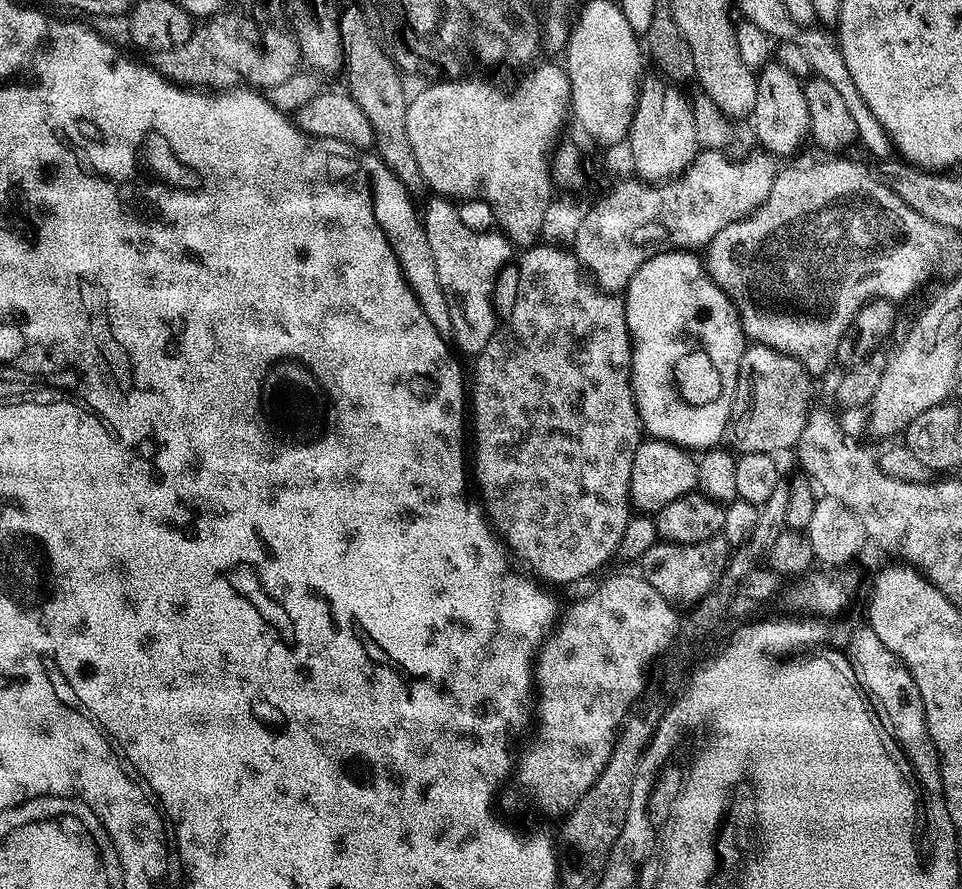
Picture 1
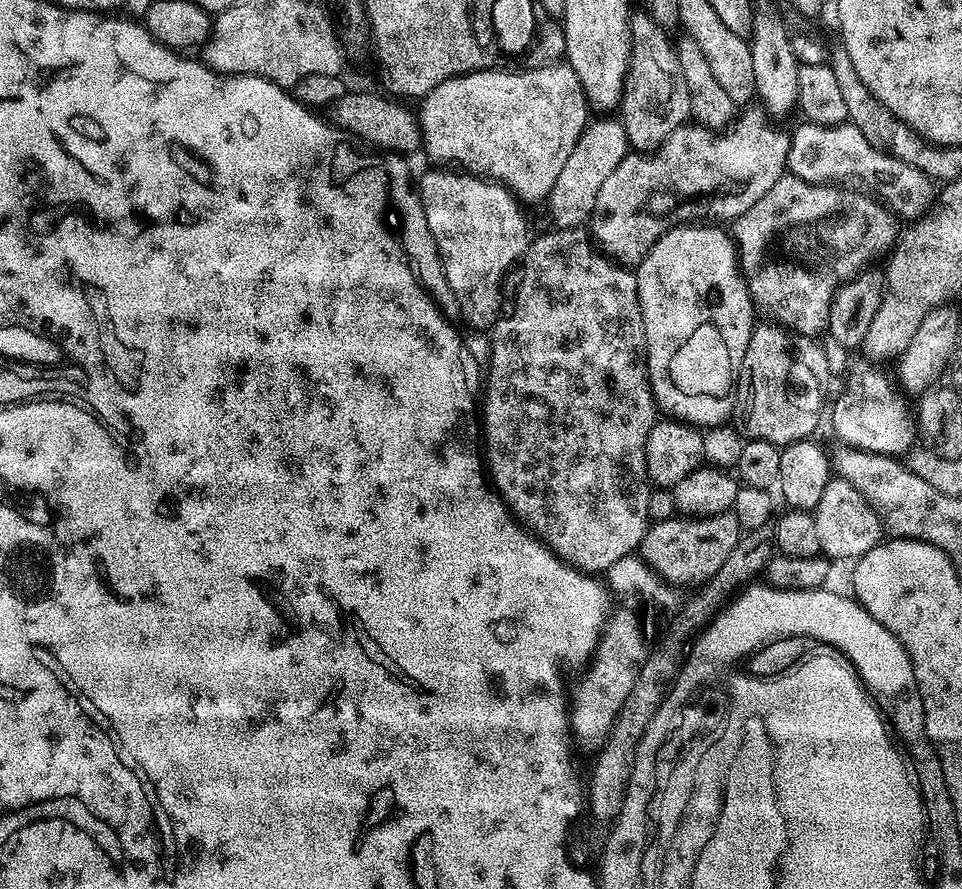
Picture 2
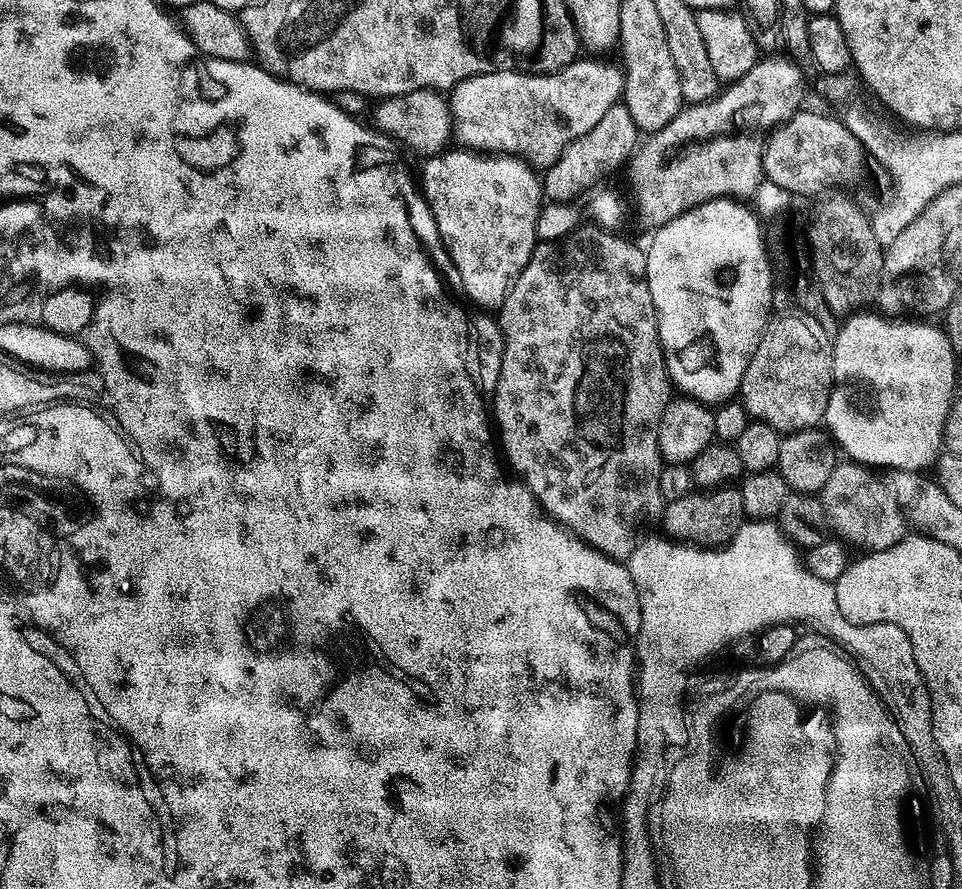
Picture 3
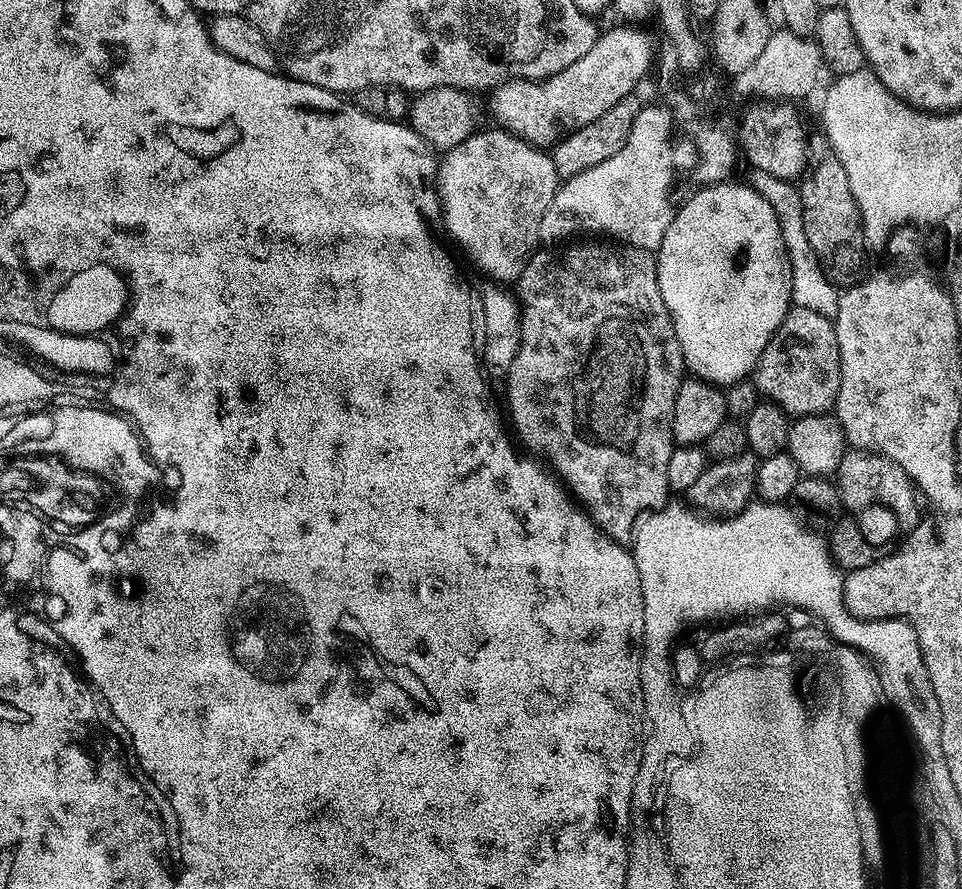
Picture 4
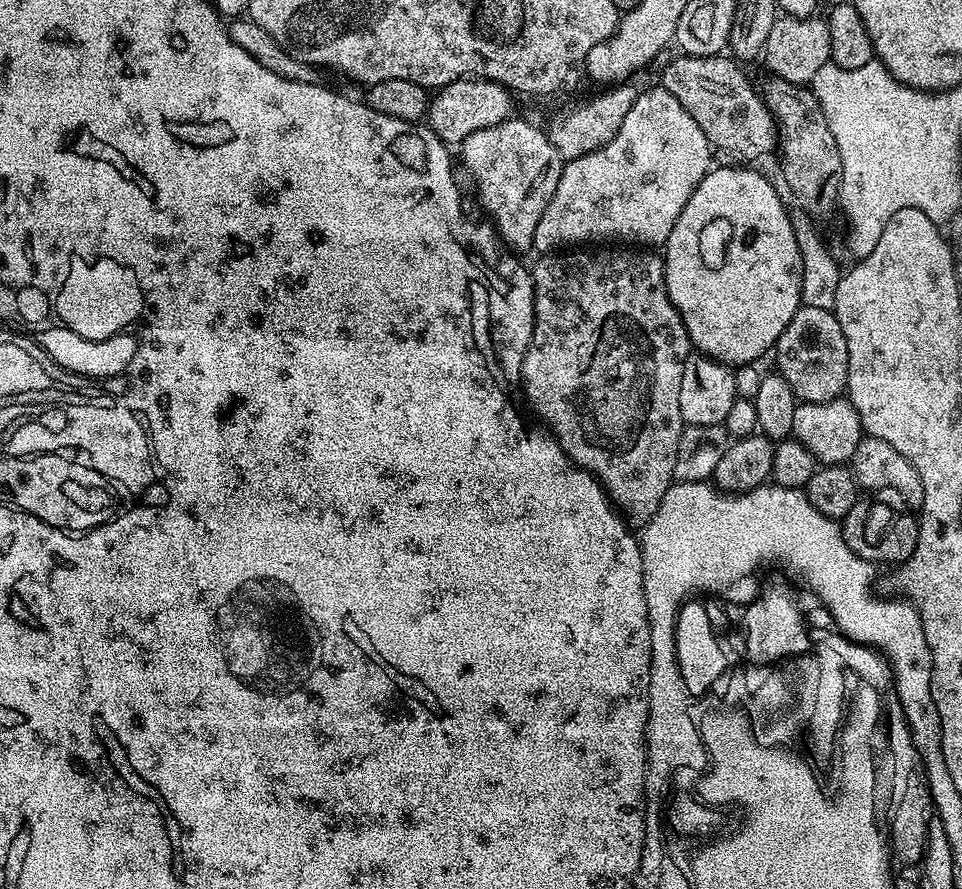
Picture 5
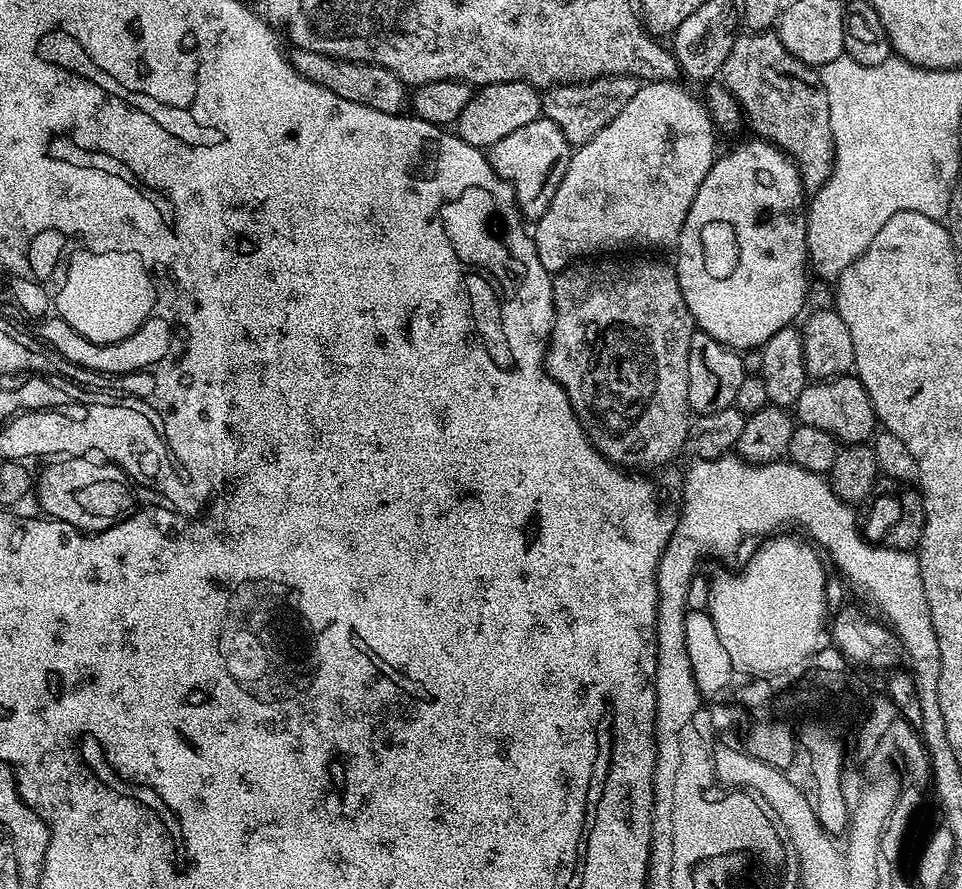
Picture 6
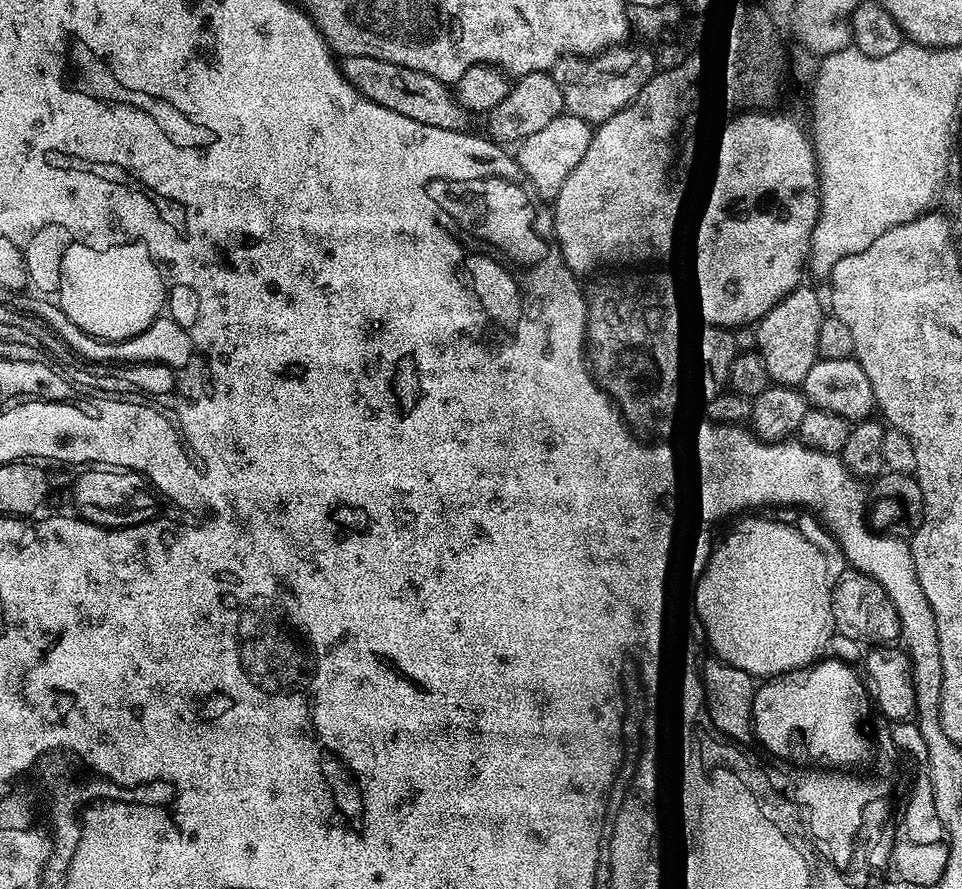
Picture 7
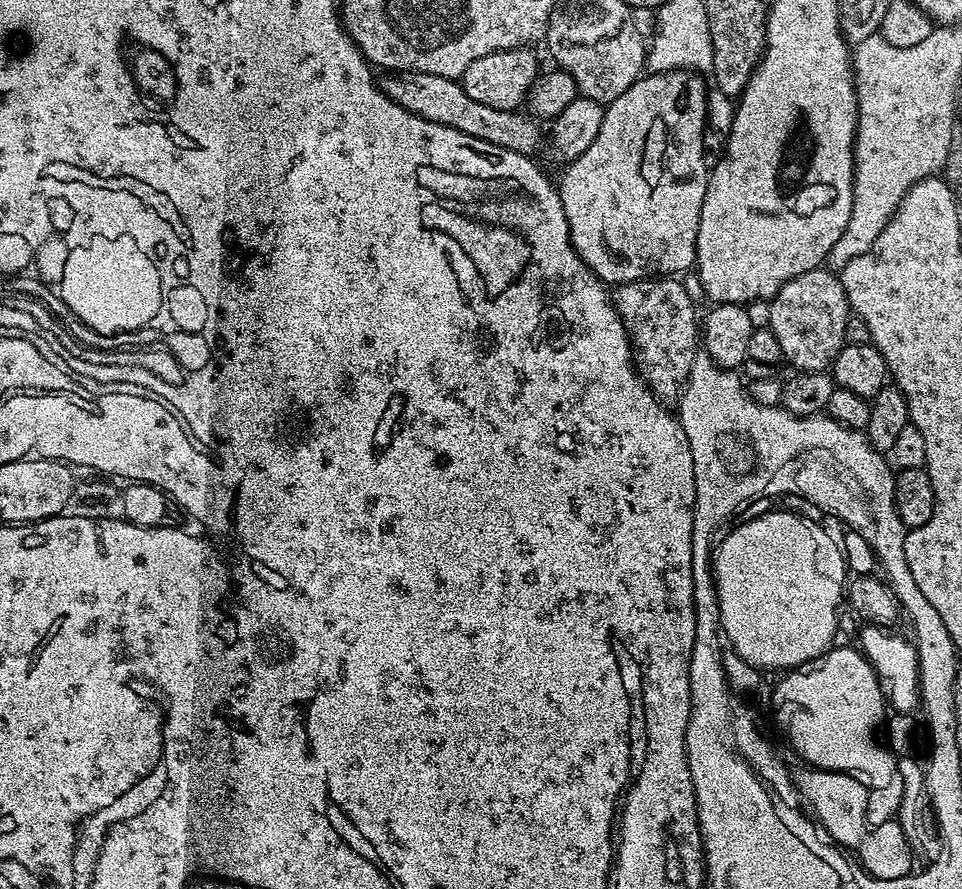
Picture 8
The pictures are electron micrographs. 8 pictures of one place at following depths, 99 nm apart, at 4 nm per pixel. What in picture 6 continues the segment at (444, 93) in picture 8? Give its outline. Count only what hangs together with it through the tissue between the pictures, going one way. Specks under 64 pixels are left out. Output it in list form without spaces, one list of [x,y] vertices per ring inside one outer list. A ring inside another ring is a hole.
[[[293,47],[291,51],[287,53],[287,58],[294,70],[302,74],[302,78],[330,90],[330,94],[338,94],[338,98],[346,98],[346,102],[358,102],[358,106],[370,106],[370,110],[382,110],[386,114],[403,113],[409,103],[410,92],[404,81],[382,66],[357,60],[343,60],[305,48]]]

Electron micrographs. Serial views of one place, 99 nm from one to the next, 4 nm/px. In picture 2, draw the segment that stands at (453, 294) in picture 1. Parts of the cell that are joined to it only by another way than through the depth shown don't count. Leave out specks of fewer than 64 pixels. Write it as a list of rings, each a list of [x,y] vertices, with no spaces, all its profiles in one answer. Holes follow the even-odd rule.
[[[433,168],[436,169],[426,173],[418,183],[426,226],[434,234],[447,281],[454,290],[454,298],[458,298],[463,323],[472,328],[491,329],[502,315],[500,287],[504,275],[528,251],[530,235],[525,209],[503,184],[463,170]]]

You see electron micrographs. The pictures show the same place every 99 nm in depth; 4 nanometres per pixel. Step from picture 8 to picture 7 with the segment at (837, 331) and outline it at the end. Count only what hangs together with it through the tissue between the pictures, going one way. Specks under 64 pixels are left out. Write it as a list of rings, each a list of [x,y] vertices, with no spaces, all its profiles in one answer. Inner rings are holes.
[[[807,286],[796,288],[759,321],[760,333],[756,336],[760,343],[758,350],[768,367],[769,377],[777,385],[803,385],[806,374],[810,374],[812,367],[821,359],[825,321],[824,304],[819,294]]]

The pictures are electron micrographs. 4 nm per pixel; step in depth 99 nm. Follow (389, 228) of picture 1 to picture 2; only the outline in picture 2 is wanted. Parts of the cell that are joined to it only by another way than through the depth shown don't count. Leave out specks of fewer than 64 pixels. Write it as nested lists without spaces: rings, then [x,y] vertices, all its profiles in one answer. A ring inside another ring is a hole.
[[[390,170],[386,178],[387,202],[394,209],[394,216],[400,219],[398,239],[408,255],[408,261],[416,272],[420,284],[428,291],[429,296],[440,307],[445,321],[456,322],[461,319],[458,298],[454,298],[454,290],[447,281],[446,270],[442,266],[442,258],[438,254],[438,246],[434,242],[434,234],[430,234],[430,226],[426,226],[426,214],[420,201],[420,193],[415,187],[408,185],[408,176],[404,172]]]

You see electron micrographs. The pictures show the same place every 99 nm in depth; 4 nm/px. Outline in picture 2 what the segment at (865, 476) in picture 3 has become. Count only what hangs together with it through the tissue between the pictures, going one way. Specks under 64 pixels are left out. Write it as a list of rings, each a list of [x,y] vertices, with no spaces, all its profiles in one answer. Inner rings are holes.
[[[833,478],[828,481],[826,490],[822,490],[822,498],[814,510],[818,526],[818,542],[820,551],[833,561],[848,560],[855,562],[870,550],[882,543],[886,529],[871,502],[850,482]]]

